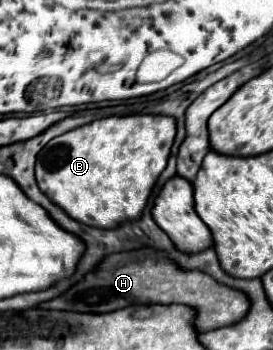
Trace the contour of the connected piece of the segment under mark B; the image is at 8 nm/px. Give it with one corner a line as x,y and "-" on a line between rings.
109,116
53,138
37,156
35,178
41,192
73,220
95,224
93,228
117,228
121,222
137,220
147,198
167,166
175,140
171,116

